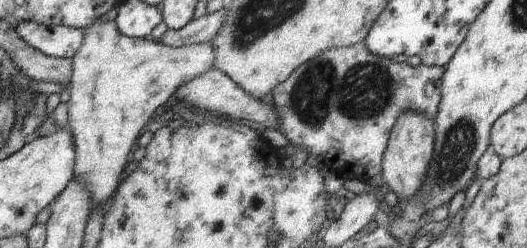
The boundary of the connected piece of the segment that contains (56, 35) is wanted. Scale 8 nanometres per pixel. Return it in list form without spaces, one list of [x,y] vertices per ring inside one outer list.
[[[20,22],[16,26],[18,38],[28,46],[49,57],[74,58],[84,44],[85,28],[72,28],[64,25],[41,25],[35,22]]]

